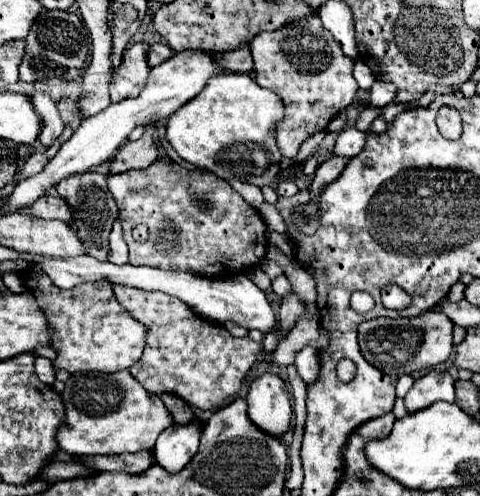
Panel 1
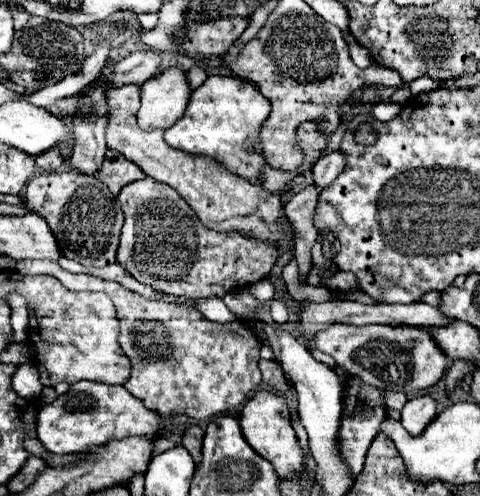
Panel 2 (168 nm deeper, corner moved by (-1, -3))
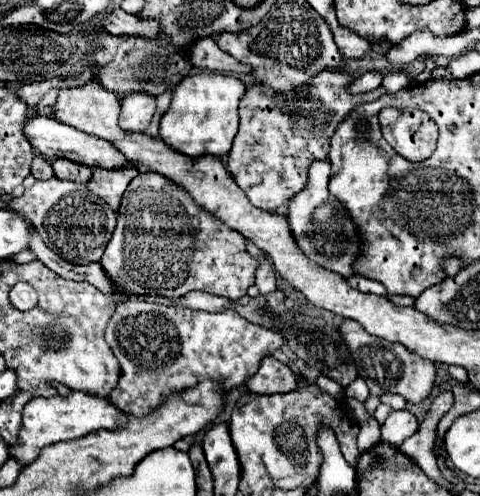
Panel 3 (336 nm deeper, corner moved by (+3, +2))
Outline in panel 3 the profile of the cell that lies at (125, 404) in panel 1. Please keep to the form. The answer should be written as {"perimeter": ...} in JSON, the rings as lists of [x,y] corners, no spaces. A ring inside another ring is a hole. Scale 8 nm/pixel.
{"perimeter":[[[69,391],[65,397],[33,397],[23,407],[23,427],[19,431],[19,445],[11,445],[11,457],[19,459],[19,463],[29,465],[35,461],[43,447],[53,445],[57,441],[69,441],[79,439],[95,429],[119,429],[125,427],[129,421],[129,415],[125,411],[119,411],[107,397],[81,393],[81,391]]]}

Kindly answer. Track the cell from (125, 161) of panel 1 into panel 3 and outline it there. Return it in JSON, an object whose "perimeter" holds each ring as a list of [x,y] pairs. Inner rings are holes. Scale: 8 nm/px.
{"perimeter":[[[119,167],[119,171],[107,171],[107,169],[93,169],[93,177],[89,179],[89,189],[99,195],[105,203],[111,205],[111,209],[119,209],[123,191],[127,189],[129,181],[137,175],[139,171],[135,167]]]}

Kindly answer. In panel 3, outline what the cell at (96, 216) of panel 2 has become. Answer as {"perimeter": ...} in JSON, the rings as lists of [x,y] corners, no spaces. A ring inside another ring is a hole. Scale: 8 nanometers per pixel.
{"perimeter":[[[55,177],[37,181],[31,189],[25,189],[21,197],[9,201],[9,209],[25,215],[33,227],[37,227],[39,237],[51,251],[77,265],[101,259],[117,221],[117,213],[111,211],[103,199],[91,195],[91,191],[87,191],[87,183],[71,183]]]}

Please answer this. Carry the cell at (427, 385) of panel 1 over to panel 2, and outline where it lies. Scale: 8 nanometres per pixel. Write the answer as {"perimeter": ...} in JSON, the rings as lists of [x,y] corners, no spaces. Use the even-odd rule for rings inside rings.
{"perimeter":[[[431,396],[411,398],[401,410],[401,424],[411,436],[419,436],[435,418],[435,400]]]}

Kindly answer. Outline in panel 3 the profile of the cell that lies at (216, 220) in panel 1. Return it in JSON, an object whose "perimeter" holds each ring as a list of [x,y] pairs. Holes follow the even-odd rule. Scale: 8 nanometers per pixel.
{"perimeter":[[[139,173],[129,183],[119,205],[115,235],[99,263],[125,293],[167,297],[199,289],[239,299],[255,283],[257,269],[257,259],[249,255],[243,235],[207,215],[181,187],[159,173]]]}

